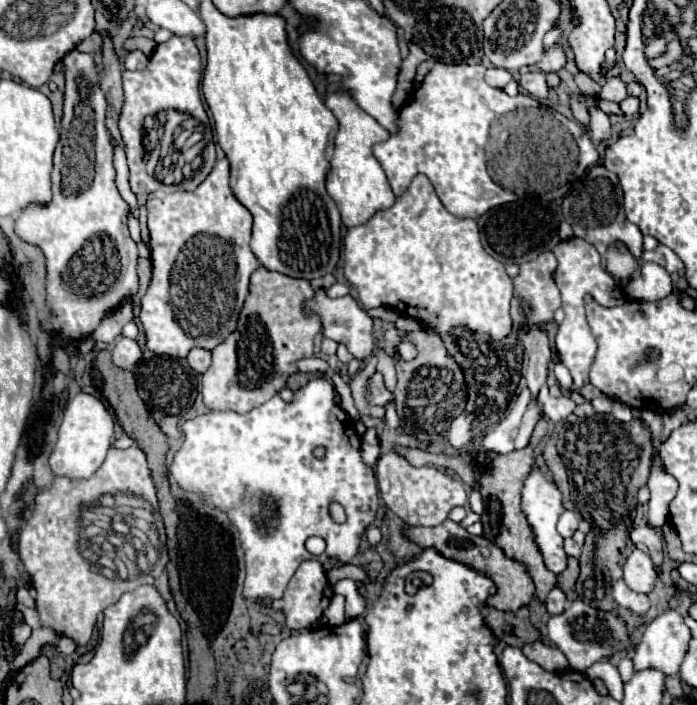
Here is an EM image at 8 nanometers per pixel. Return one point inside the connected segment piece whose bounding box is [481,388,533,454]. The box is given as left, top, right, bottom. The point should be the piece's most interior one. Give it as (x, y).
(500, 439)

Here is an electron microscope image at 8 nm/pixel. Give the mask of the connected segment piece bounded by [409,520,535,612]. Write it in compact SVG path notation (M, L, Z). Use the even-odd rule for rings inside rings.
M445 520L441 526L433 526L433 528L423 528L423 526L411 526L409 528L409 536L411 540L415 540L421 548L435 548L437 552L445 554L447 558L465 562L469 566L473 566L475 570L481 570L483 574L487 574L489 578L493 578L493 582L497 584L497 594L493 598L487 600L489 606L503 610L503 612L517 612L523 606L529 606L535 594L535 584L533 578L527 570L527 566L519 560L509 558L495 542L483 538L483 536L473 536L469 534L461 524L453 522L453 520Z

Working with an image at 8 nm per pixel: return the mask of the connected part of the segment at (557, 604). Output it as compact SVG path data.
M555 586L555 588L549 592L547 600L545 600L547 612L549 612L549 614L561 614L561 612L565 610L565 604L567 604L565 592L563 592L559 586Z

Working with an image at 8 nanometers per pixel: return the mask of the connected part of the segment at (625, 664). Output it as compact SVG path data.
M621 658L617 668L619 668L619 674L621 674L621 680L627 684L631 680L631 676L633 676L633 662L631 662L631 658Z

